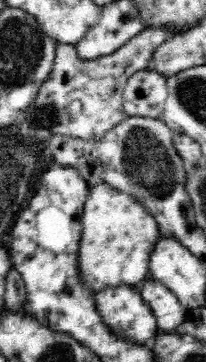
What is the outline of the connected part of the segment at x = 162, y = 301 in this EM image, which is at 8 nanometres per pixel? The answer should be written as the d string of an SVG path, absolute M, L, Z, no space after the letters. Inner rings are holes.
M154 278L151 281L142 282L139 288L145 303L152 308L153 314L156 316L156 325L160 329L175 330L190 314L190 310L183 306L173 291L163 285L161 281Z

